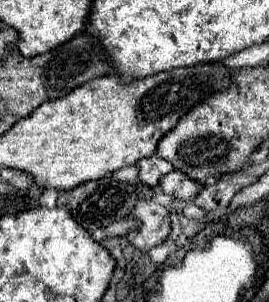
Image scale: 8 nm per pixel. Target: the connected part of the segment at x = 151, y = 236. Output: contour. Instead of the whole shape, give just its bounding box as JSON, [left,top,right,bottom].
[128,184,170,252]

